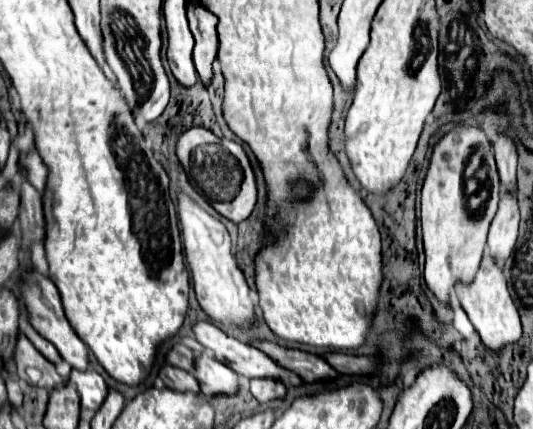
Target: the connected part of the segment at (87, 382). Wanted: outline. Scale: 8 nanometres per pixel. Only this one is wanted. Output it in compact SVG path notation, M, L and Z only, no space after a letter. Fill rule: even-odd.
M70 372L70 382L76 384L76 390L82 398L82 408L92 412L100 410L108 396L108 386L98 372Z

